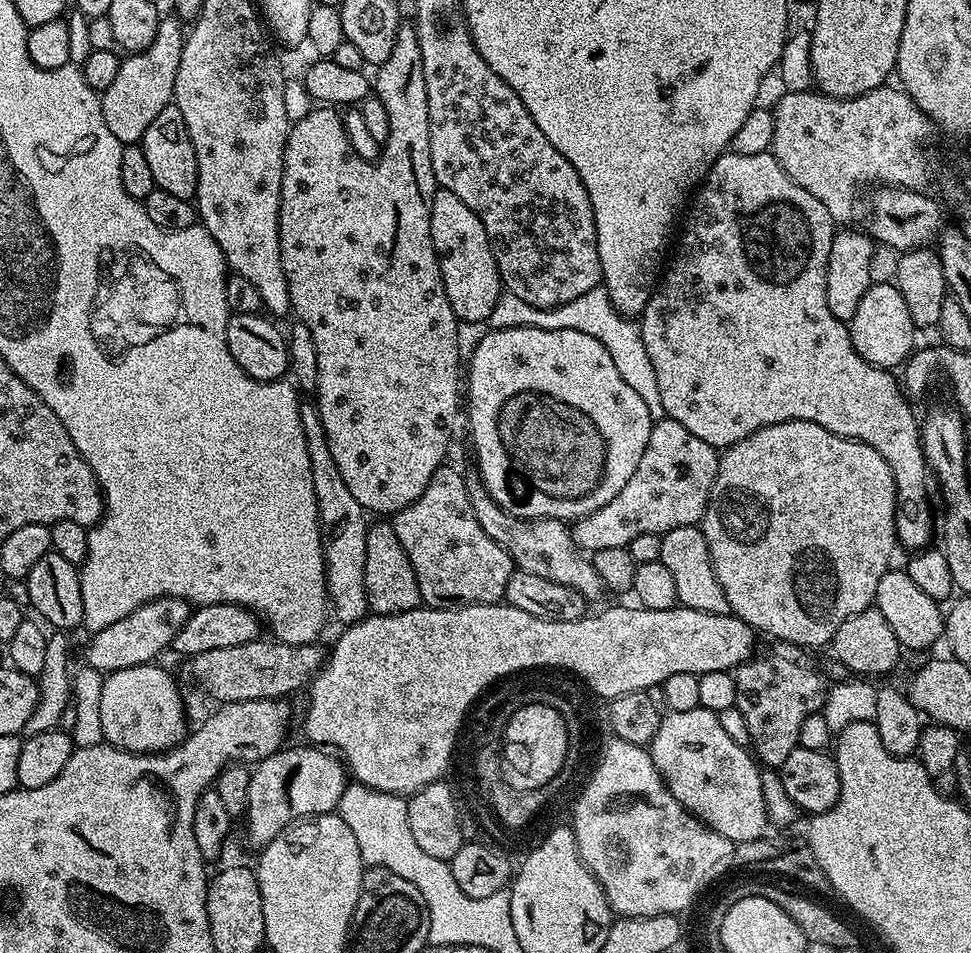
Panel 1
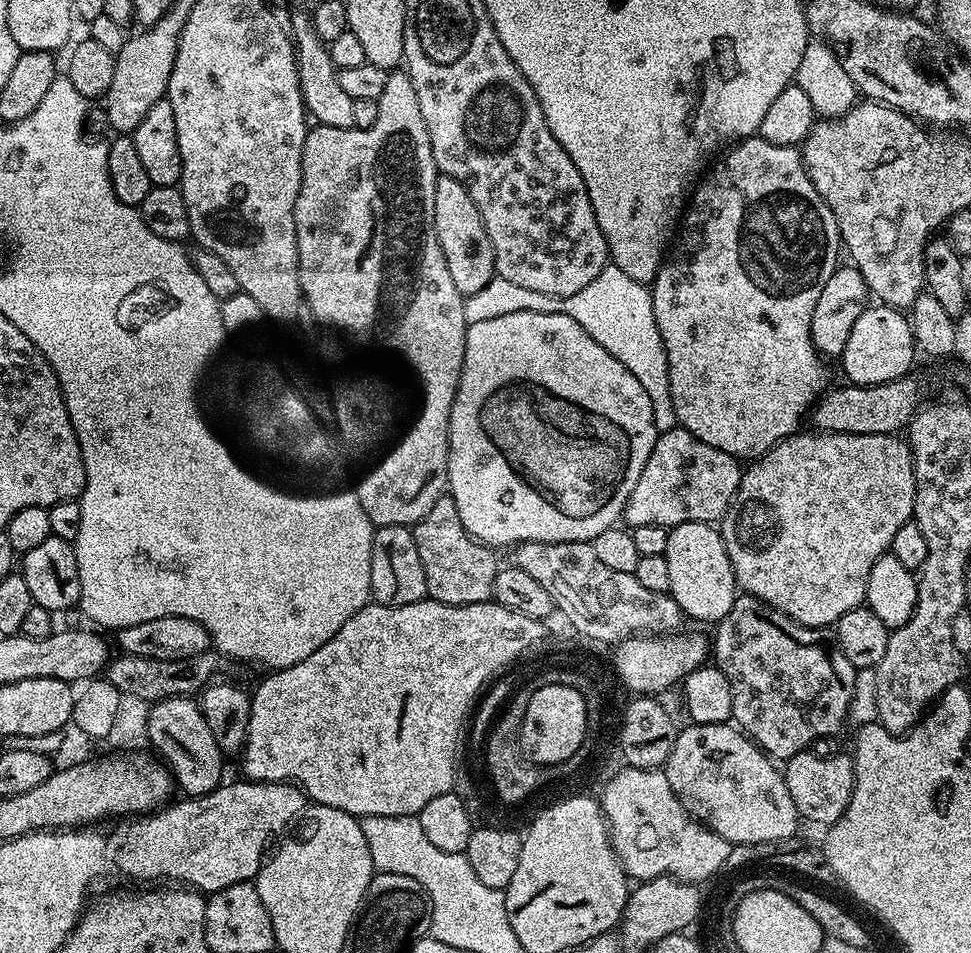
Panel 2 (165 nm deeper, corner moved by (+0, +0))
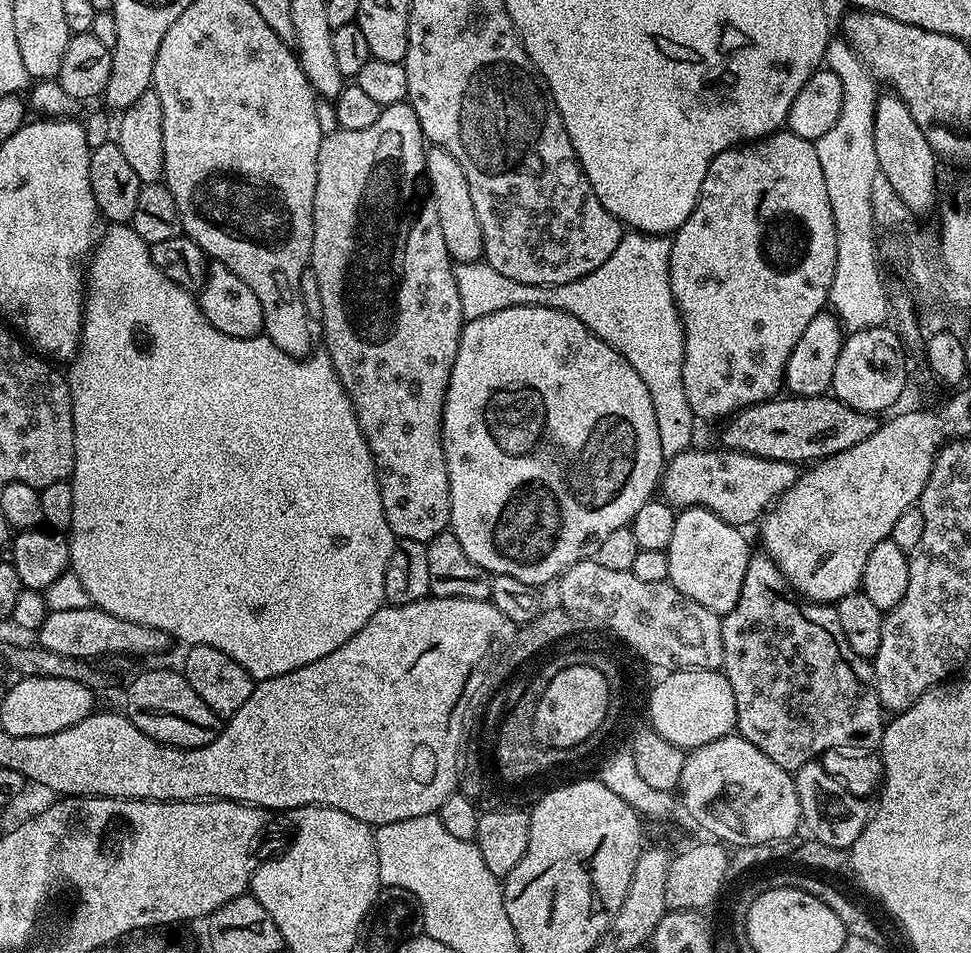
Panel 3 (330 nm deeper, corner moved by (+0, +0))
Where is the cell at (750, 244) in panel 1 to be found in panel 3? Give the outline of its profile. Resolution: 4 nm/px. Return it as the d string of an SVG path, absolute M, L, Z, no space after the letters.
M781 130L763 140L728 148L715 156L706 170L700 197L690 218L686 218L686 222L682 222L682 226L676 229L671 241L670 284L676 307L680 310L680 318L684 321L683 382L692 415L701 421L720 422L736 415L741 408L773 399L784 383L786 362L790 358L790 350L794 350L794 342L798 342L802 330L810 326L810 318L814 318L827 305L830 282L834 282L834 262L838 254L834 214L830 214L830 198L826 198L826 178L822 178L822 162L818 162L815 143L806 138L798 138L798 134L793 132Z

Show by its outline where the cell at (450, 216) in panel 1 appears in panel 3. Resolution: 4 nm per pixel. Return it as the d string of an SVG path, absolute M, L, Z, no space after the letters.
M429 147L424 157L424 170L434 210L438 210L438 226L442 226L442 239L446 241L446 250L452 255L453 261L465 264L481 259L484 255L482 222L478 222L478 213L474 211L474 201L470 198L470 186L466 186L466 174L462 174L458 158L454 158L454 154L444 148Z

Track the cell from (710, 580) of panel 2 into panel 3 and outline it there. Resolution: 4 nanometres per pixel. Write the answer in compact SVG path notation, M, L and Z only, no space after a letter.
M681 508L674 522L674 535L670 538L668 580L678 591L694 602L706 606L723 618L738 602L742 594L742 578L746 578L746 566L750 549L741 529L730 522L722 522L718 514L705 508Z

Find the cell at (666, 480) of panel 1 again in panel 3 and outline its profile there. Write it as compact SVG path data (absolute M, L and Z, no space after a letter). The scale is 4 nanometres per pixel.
M693 446L667 461L662 473L662 496L673 508L705 508L718 514L722 522L755 525L778 497L794 486L797 465L749 452L716 448Z

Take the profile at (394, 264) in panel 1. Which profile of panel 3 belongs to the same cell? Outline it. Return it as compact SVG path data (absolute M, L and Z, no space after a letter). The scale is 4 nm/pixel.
M390 104L381 107L378 122L366 130L332 130L327 133L318 150L318 186L314 190L314 242L312 243L312 259L310 261L310 271L314 278L318 278L318 292L322 294L322 314L319 323L324 324L324 344L328 356L332 359L334 370L346 390L346 394L352 400L356 408L356 417L360 423L362 434L372 451L372 457L376 463L376 470L380 473L380 493L382 494L382 506L386 510L386 522L390 522L390 530L401 540L423 540L425 542L433 540L438 534L449 531L452 522L452 511L450 510L450 482L448 481L448 471L446 470L446 458L444 457L444 442L440 438L442 430L442 414L444 412L444 399L446 390L450 382L450 370L454 366L454 358L458 354L458 342L460 341L460 332L464 329L465 319L462 314L462 298L458 298L458 286L456 285L456 273L454 271L454 261L452 255L446 250L446 241L442 239L442 226L438 226L438 210L434 210L434 202L426 195L426 173L424 170L424 157L426 155L426 141L422 134L422 126L418 122L418 114L414 114L411 104Z

